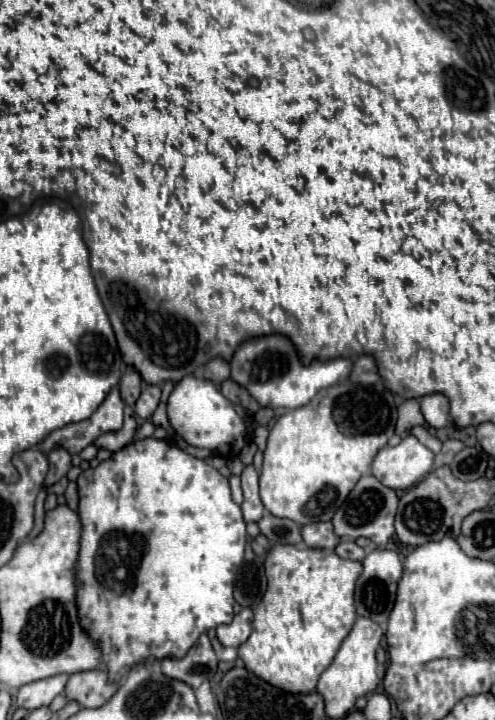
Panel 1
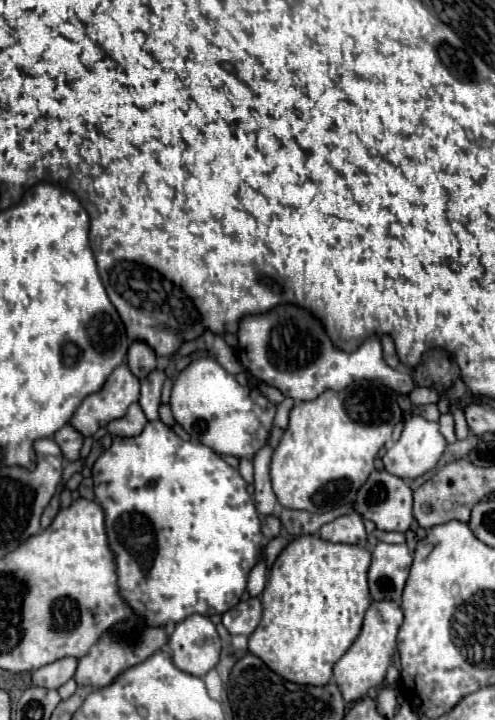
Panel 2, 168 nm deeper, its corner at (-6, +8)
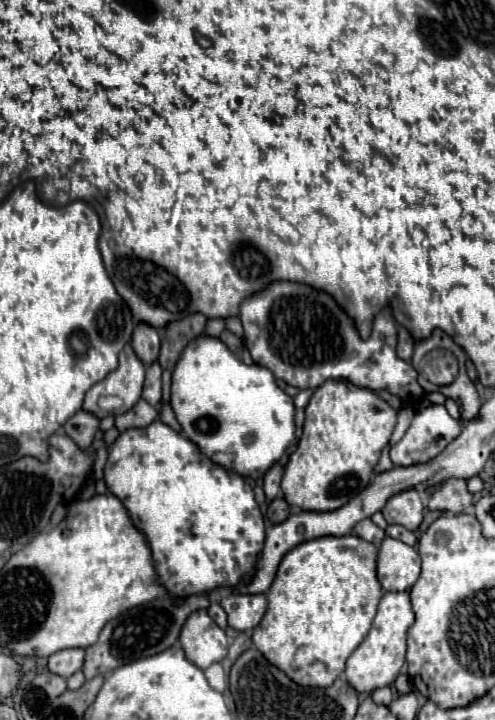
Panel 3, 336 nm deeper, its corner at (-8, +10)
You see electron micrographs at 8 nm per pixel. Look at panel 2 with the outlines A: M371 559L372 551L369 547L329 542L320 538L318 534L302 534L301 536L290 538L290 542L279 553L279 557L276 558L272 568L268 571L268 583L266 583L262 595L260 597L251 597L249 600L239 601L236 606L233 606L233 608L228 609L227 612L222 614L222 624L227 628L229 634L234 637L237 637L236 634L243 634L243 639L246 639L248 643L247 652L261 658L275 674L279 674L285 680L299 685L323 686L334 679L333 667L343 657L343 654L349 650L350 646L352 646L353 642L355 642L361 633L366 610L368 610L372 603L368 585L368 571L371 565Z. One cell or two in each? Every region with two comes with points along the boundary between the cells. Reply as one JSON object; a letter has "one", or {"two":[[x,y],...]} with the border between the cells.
{"A":{"two":[[260,597],[259,600],[262,608],[260,620],[245,638]]}}

